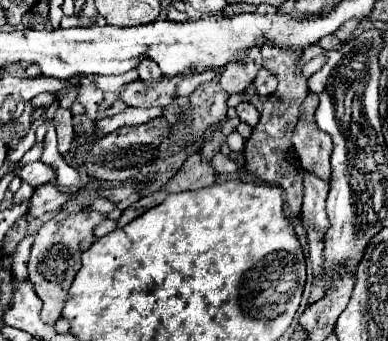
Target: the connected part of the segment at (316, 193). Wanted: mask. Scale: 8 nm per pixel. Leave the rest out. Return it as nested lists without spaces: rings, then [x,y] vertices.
[[[305,171],[305,197],[303,197],[303,225],[305,223],[315,223],[323,233],[329,229],[329,219],[325,211],[325,201],[327,193],[331,189],[329,181],[317,177],[315,173]]]

